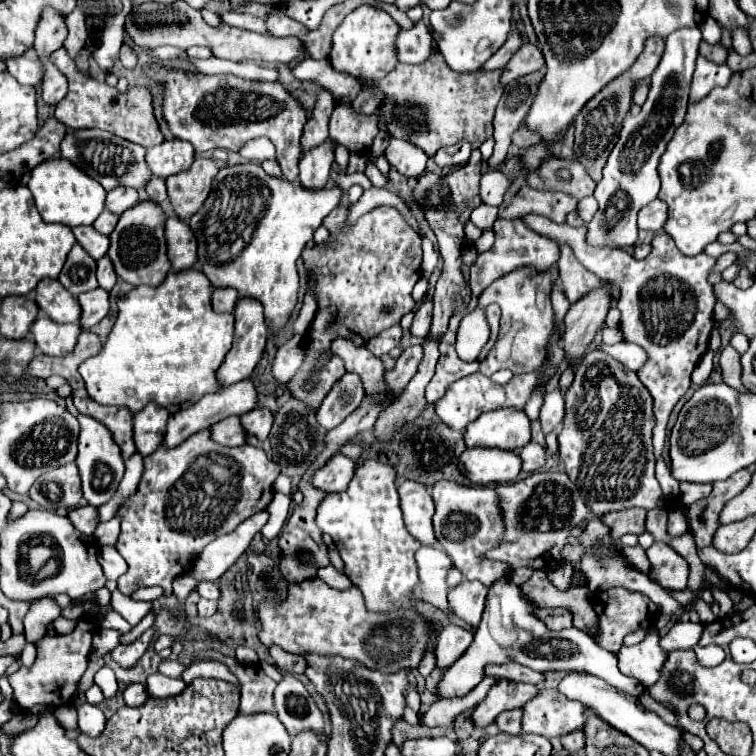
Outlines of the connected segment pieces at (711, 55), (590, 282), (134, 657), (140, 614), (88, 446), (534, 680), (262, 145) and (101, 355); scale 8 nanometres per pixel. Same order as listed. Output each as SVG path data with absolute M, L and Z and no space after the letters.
M706 42L700 44L700 56L704 56L706 60L714 62L714 64L726 64L726 58L728 58L728 52L716 44L716 46L706 46Z
M562 246L560 258L558 258L558 270L564 286L564 294L570 304L584 298L588 292L600 288L600 278L586 270L572 254L568 246Z
M148 628L136 642L132 642L128 646L116 646L112 650L112 658L126 670L134 668L138 664L138 660L144 656L144 652L148 650L152 636L154 636L154 628Z
M118 590L112 592L110 606L118 610L132 626L136 626L152 610L152 602L136 601L130 596L122 596Z
M78 416L80 422L80 438L78 438L78 458L76 458L76 466L80 470L80 478L82 478L82 492L84 498L90 506L102 506L106 504L118 490L118 484L124 476L124 458L120 452L120 446L114 442L110 430L90 418L90 416Z
M508 662L508 664L490 664L484 668L484 676L500 676L500 678L510 678L516 682L530 682L530 684L540 684L544 678L542 674L516 664L516 662Z
M256 138L254 142L248 142L244 146L244 150L240 150L240 156L244 160L258 160L258 162L264 162L264 160L276 160L276 150L272 146L270 140L266 138Z
M188 268L188 270L182 270L182 272L174 272L174 270L170 270L170 272L166 274L164 282L162 282L160 286L156 286L156 288L154 288L154 286L138 286L138 288L132 288L128 294L124 294L124 296L118 300L118 318L116 318L116 324L114 324L112 332L108 334L106 344L102 346L102 350L100 350L94 358L88 358L86 362L80 364L80 376L84 378L88 396L92 396L92 400L96 400L98 404L124 406L124 408L128 408L132 414L136 414L138 410L142 410L148 402L156 402L156 404L164 406L170 414L174 414L174 412L186 410L188 406L192 406L194 402L198 402L204 394L218 390L220 384L218 384L218 380L216 380L216 370L220 368L220 364L222 364L226 352L228 352L230 346L232 346L234 316L232 316L232 314L214 314L214 312L212 312L212 304L210 304L212 292L214 292L214 288L210 286L210 280L206 278L206 274L200 272L200 270Z

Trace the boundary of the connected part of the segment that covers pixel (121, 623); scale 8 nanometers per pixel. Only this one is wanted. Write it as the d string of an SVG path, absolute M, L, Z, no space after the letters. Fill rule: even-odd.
M110 612L110 614L106 614L102 628L114 628L114 630L126 634L126 632L130 632L132 626L130 626L130 624L128 624L128 622L118 614L118 612Z

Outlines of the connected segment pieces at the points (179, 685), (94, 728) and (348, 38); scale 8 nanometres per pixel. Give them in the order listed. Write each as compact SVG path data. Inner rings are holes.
M154 672L148 676L148 682L146 682L146 688L148 688L148 694L150 696L162 696L162 698L168 698L168 696L176 696L180 694L186 684L184 680L176 680L176 678L168 678L160 672Z
M88 702L80 704L78 708L78 728L82 734L90 736L90 738L98 738L100 730L104 730L106 724L106 716L98 706L92 706Z
M362 4L354 8L344 22L334 32L332 52L328 56L334 70L354 76L356 80L380 80L388 72L392 72L398 64L396 56L396 38L398 38L398 24L392 20L388 12L378 6Z

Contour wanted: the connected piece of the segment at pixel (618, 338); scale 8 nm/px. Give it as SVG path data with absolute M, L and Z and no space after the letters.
M607 326L602 328L602 339L605 344L609 345L625 341L623 333L620 330L613 330Z

